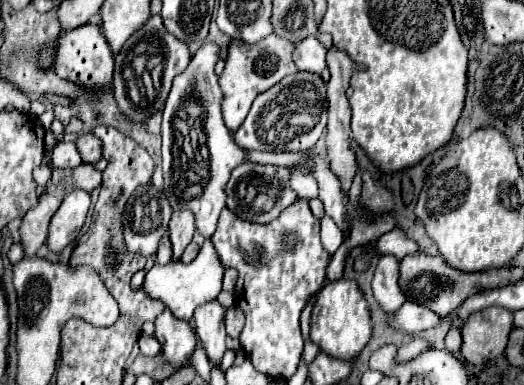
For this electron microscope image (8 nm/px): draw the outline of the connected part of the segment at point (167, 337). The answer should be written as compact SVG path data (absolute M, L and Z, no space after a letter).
M168 309L156 317L156 339L162 345L162 359L172 367L180 369L188 363L196 349L196 335L188 321L176 319Z

